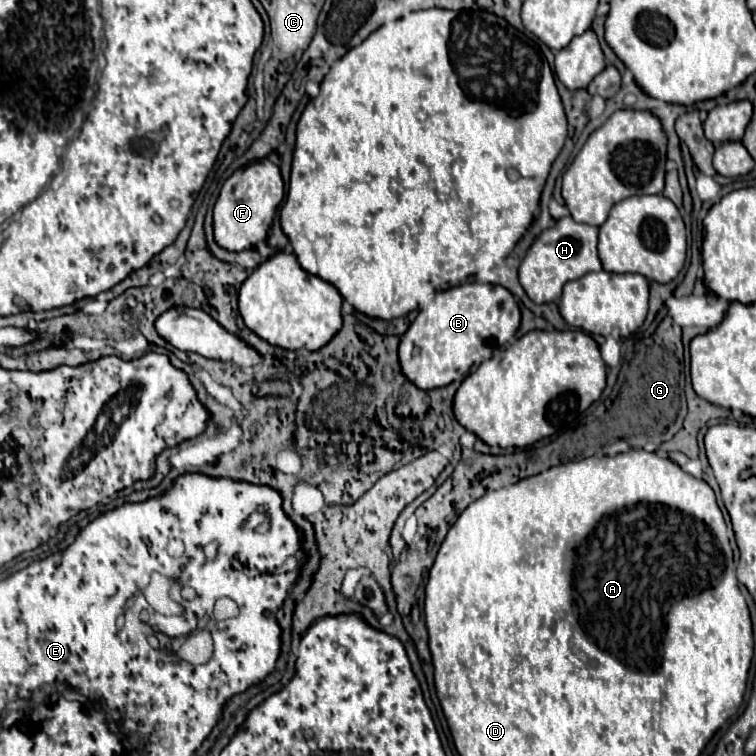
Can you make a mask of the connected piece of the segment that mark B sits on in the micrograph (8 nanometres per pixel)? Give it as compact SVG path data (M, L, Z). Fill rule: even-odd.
M461 284L439 292L435 300L419 312L401 336L401 372L421 390L433 390L461 380L473 364L487 360L495 350L505 348L519 328L521 312L509 290L495 284Z

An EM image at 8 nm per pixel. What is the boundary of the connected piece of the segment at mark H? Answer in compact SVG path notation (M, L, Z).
M571 216L557 220L553 228L545 230L527 250L527 256L519 266L519 282L525 288L527 296L535 304L553 302L561 296L561 288L565 282L577 280L589 272L599 272L601 260L597 256L597 234L597 226L579 224Z

